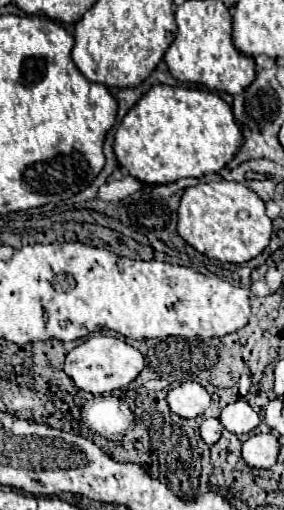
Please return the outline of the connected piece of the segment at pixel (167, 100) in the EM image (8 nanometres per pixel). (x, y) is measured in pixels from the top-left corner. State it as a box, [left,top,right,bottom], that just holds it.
[113,84,245,184]

